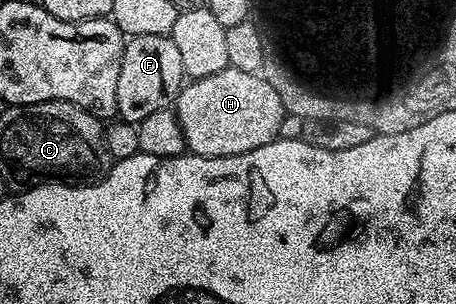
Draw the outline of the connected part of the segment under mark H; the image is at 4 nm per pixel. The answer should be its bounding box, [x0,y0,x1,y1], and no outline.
[175,67,285,157]

